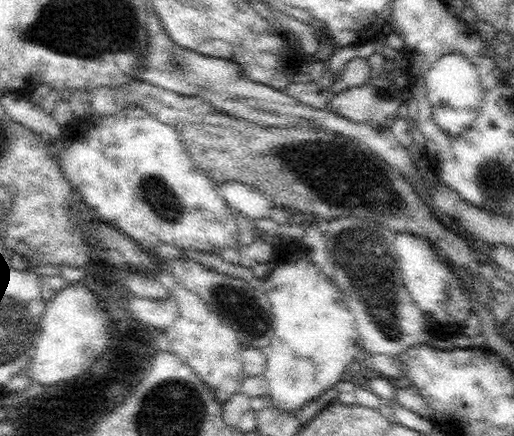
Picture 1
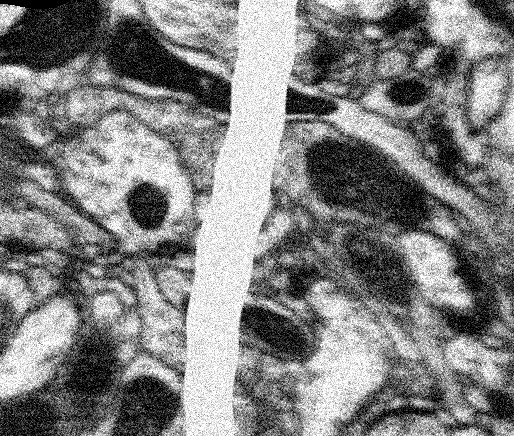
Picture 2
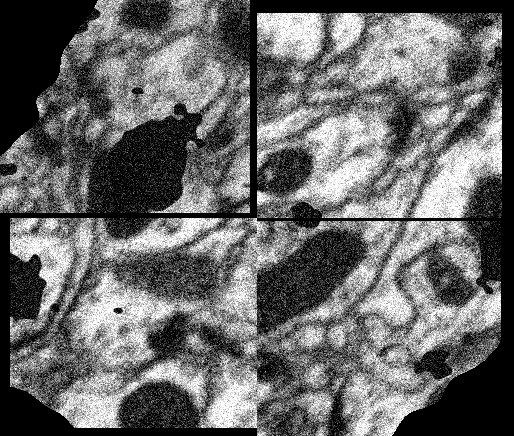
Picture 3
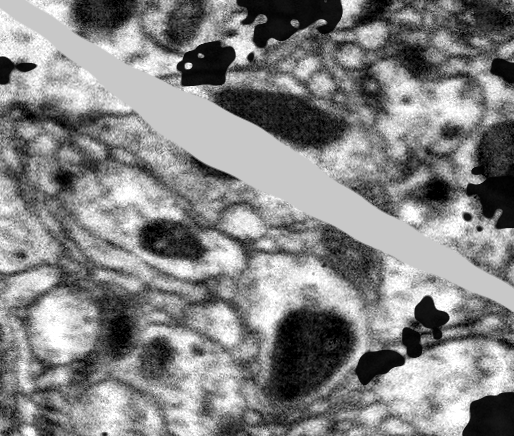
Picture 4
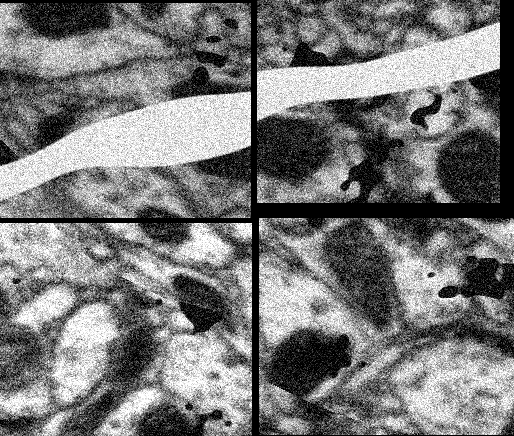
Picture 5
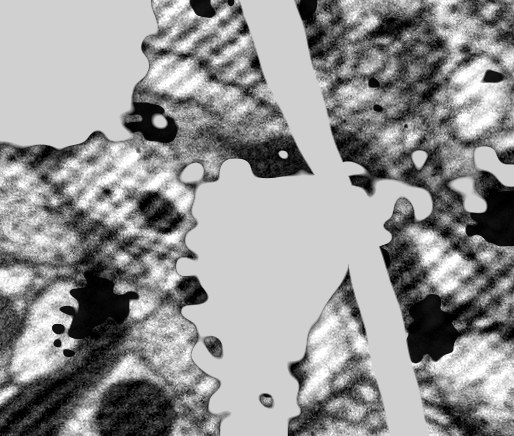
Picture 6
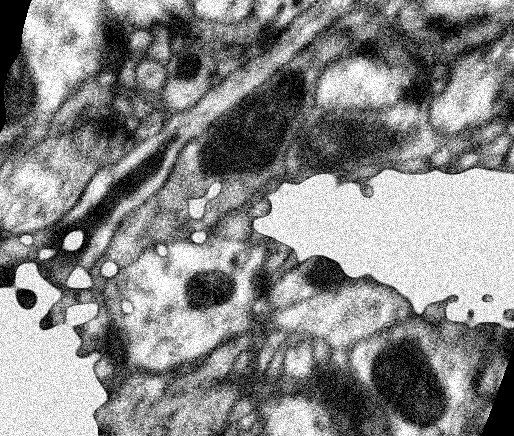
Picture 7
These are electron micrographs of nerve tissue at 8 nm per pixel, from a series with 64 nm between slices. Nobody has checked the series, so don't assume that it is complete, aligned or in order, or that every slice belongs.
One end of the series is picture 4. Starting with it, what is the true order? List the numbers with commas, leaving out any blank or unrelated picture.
4, 3, 5, 6, 1, 7, 2

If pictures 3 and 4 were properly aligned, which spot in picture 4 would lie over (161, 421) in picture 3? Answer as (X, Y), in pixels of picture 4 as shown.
(513, 155)

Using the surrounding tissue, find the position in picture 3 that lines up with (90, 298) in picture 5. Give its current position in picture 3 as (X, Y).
(320, 49)

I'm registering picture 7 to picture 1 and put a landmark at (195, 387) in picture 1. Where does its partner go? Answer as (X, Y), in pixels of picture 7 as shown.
(388, 346)

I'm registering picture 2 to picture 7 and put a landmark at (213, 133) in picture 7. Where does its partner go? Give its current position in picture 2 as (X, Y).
(336, 134)

